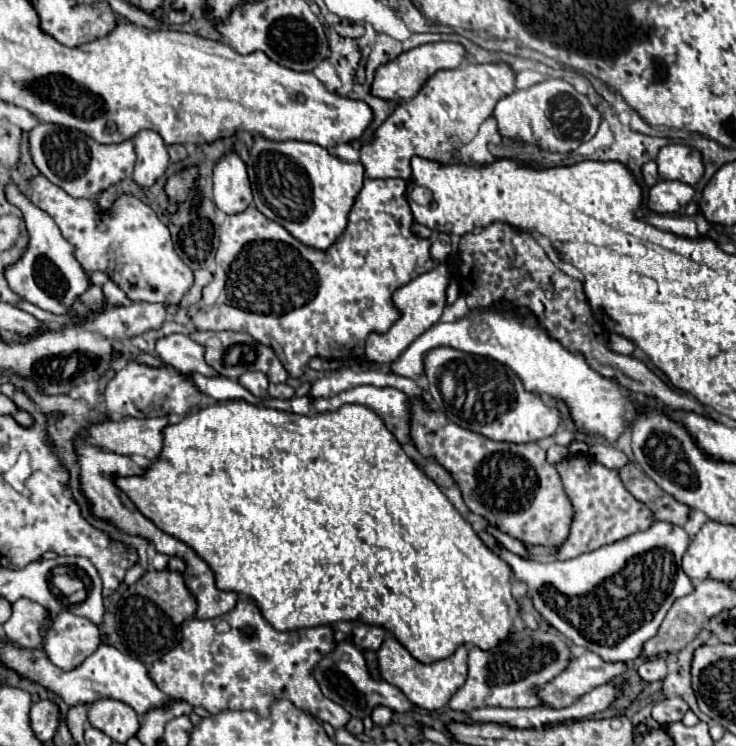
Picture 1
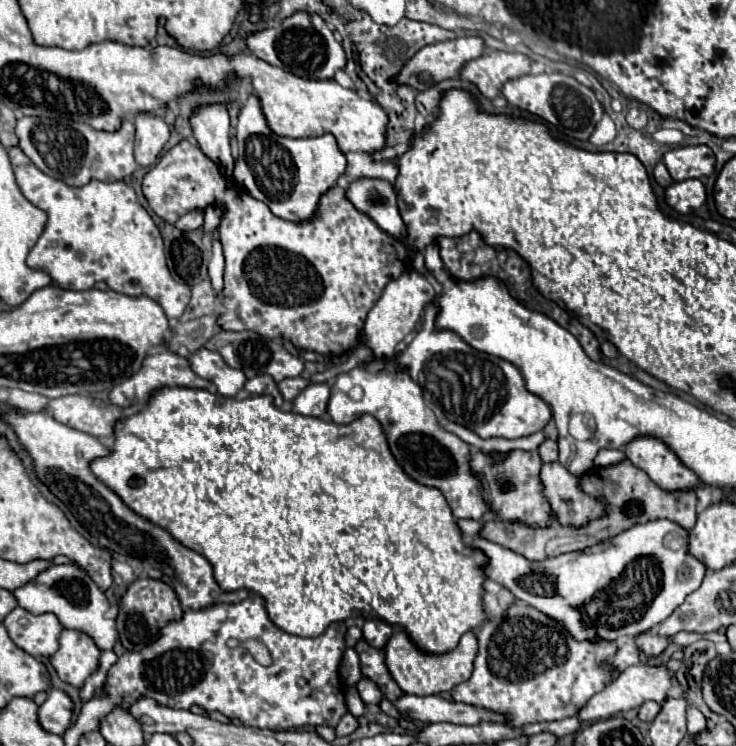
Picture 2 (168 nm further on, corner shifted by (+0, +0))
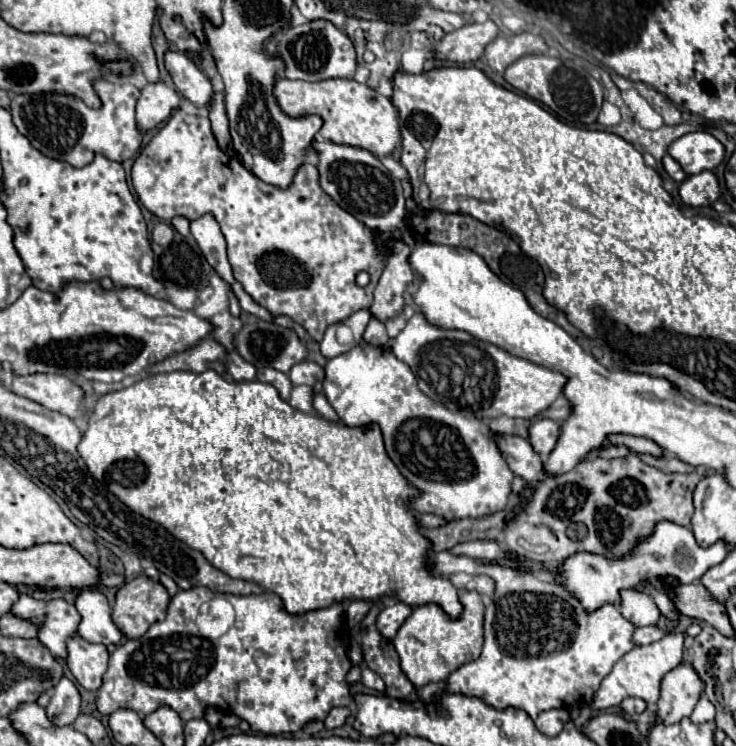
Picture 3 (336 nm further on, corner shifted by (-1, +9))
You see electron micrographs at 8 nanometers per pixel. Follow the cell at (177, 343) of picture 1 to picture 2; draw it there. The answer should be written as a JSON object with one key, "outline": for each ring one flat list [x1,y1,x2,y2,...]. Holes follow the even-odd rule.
{"outline":[[200,348,192,354,188,354,186,358,190,358,190,366,194,366,194,372,200,378,206,378,206,380,216,384,216,388,222,396,236,396,236,392,246,382,244,372,226,366,218,352]]}

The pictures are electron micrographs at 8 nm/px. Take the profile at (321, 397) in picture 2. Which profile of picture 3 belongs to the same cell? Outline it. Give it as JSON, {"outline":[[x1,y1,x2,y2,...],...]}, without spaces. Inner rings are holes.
{"outline":[[319,393,319,395,313,395,313,407,325,417,325,419,329,419,329,421,339,421,339,417,337,417,337,413,333,411,333,407,327,403,327,399,323,397,323,393]]}

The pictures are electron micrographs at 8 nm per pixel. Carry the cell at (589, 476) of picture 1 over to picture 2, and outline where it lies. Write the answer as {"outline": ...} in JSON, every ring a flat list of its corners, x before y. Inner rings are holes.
{"outline":[[560,462,544,464,540,478,552,512,564,526,586,526,590,518,600,518,606,514,606,500,582,494,578,476,570,474]]}

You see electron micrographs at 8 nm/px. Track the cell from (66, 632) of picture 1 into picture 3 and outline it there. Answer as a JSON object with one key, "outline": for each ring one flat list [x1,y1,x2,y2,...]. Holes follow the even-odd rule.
{"outline":[[79,635,71,637,67,641,67,665,75,679,87,689,87,691,97,691,101,687,103,673,107,671,107,661,109,661,109,651,105,645,95,645,87,643]]}

